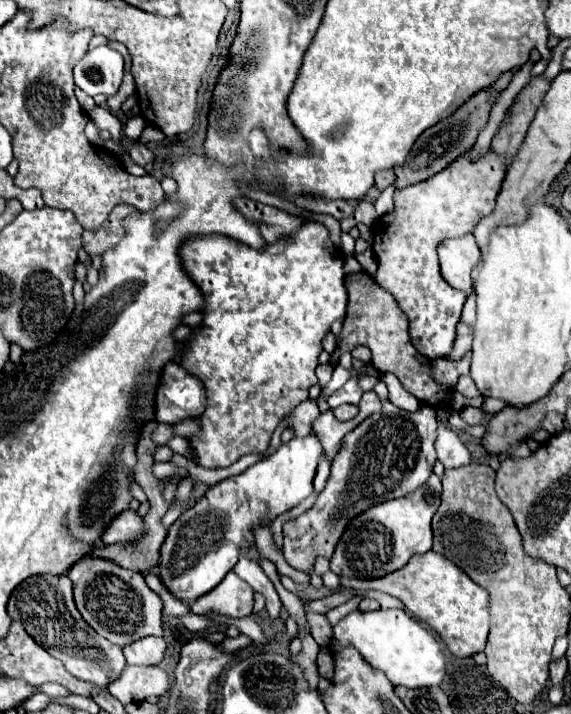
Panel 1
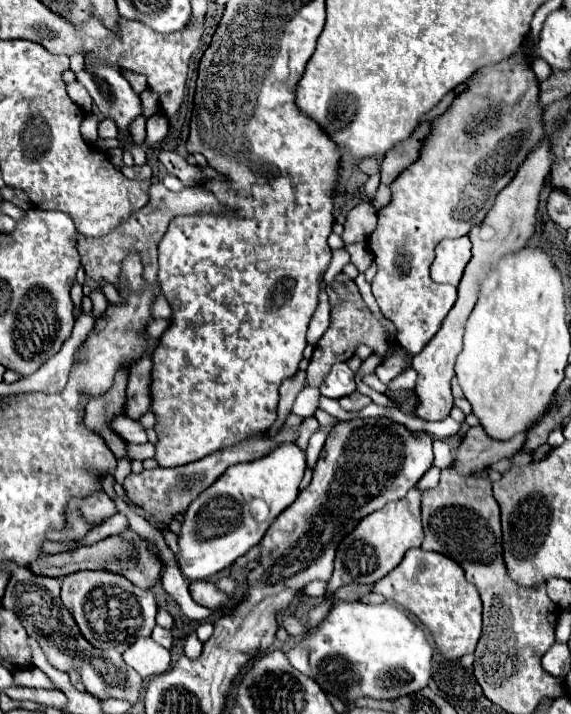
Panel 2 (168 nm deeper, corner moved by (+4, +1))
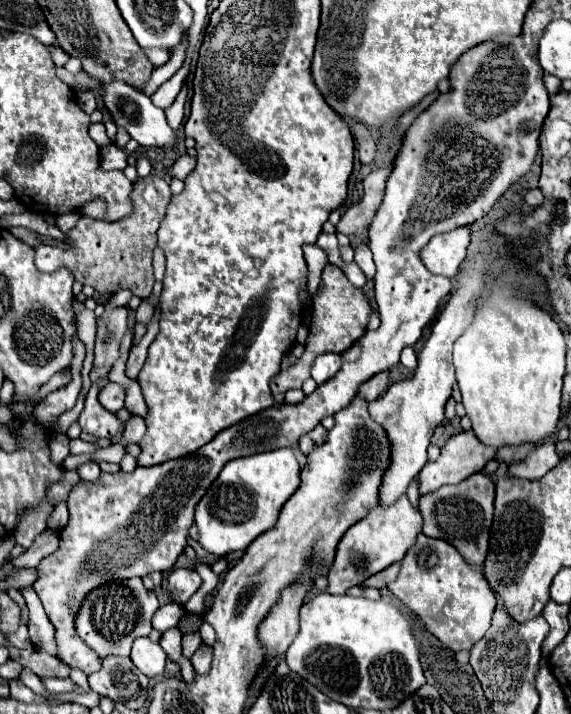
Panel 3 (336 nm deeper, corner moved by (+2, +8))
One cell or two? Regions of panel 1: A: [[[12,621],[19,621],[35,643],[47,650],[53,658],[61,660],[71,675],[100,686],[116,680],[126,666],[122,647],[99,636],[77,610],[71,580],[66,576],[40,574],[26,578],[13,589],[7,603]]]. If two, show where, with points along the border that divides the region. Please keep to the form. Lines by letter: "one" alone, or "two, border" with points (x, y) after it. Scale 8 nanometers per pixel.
A: one

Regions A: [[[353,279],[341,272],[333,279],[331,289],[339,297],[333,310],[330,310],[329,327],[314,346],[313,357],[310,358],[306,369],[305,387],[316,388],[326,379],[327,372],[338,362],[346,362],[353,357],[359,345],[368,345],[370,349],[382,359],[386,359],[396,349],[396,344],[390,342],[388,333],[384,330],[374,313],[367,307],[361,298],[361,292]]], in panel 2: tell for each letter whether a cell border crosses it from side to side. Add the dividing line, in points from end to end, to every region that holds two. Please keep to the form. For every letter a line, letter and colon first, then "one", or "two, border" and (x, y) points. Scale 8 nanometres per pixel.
A: one

